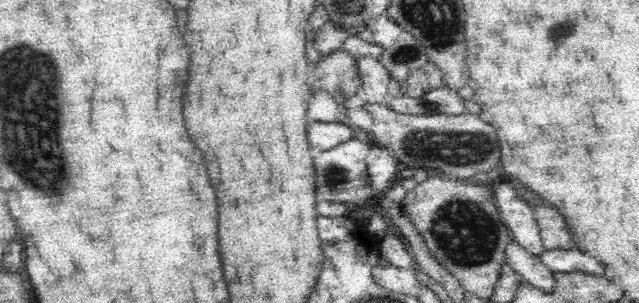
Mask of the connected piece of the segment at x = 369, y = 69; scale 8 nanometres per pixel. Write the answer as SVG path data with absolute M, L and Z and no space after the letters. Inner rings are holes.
M359 56L356 58L356 66L367 104L383 104L389 102L389 81L391 79L389 70L383 65L379 58L371 56Z

